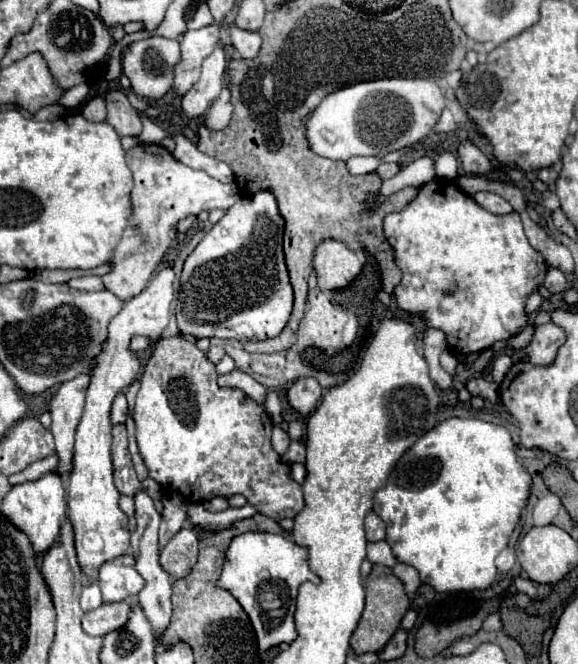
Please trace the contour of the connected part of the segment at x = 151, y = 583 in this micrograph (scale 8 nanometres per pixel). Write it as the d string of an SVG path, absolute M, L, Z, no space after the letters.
M139 491L135 493L135 519L137 519L137 529L131 533L131 555L135 557L135 571L143 577L145 585L137 595L139 605L143 607L147 619L151 621L155 635L161 635L165 631L165 627L169 625L171 619L171 583L173 577L167 575L161 565L159 565L159 539L157 539L157 529L159 529L159 519L161 515L155 511L153 507L153 499L145 493Z

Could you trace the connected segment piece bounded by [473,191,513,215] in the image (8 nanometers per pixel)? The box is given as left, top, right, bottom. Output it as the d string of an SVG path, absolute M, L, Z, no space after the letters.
M479 191L479 193L473 195L473 199L475 199L483 209L487 209L487 211L491 211L491 213L495 213L495 215L503 215L503 213L511 213L511 211L513 211L513 207L511 207L503 197L499 197L499 195L495 195L495 193L483 193L483 191Z

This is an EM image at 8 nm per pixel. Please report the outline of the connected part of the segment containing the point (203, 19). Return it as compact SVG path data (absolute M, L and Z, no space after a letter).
M201 3L201 5L197 7L193 19L191 19L191 29L201 29L201 27L207 27L207 25L213 25L213 23L215 23L215 19L211 17L209 7L207 7L205 3Z

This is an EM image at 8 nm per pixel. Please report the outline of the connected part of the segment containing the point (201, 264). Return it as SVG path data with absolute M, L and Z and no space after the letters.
M259 191L249 199L239 199L231 209L227 209L225 217L213 225L211 231L205 233L205 237L201 239L201 243L195 247L195 251L187 257L185 265L183 265L183 273L181 273L181 293L179 293L179 301L177 301L177 309L175 309L175 317L177 317L177 325L179 325L179 333L181 335L191 335L195 339L201 337L219 337L219 339L237 339L237 341L261 341L261 339L271 339L277 337L283 327L289 321L291 309L293 309L293 289L289 283L289 275L285 269L285 259L283 259L283 217L279 215L277 203L273 193L269 191Z

